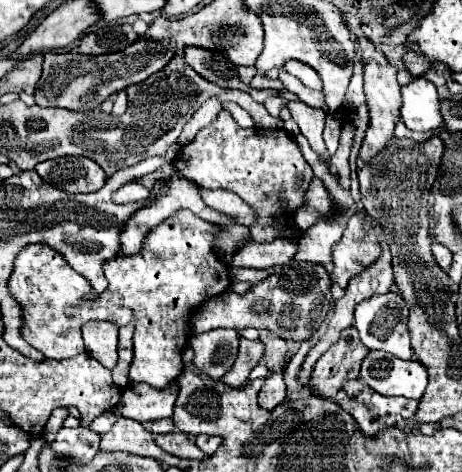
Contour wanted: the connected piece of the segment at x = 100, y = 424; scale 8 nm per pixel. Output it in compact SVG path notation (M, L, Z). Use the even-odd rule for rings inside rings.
M107 411L94 419L90 425L90 429L95 433L102 435L108 432L119 415L113 411Z

